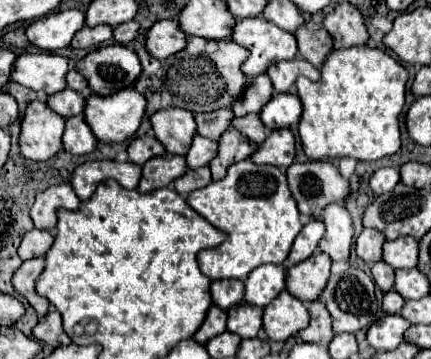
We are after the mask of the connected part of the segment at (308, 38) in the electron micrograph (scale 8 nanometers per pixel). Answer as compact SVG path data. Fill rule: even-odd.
M300 27L294 35L298 41L300 57L320 69L326 55L332 51L332 37L328 35L328 31L326 29L310 31L308 27Z

